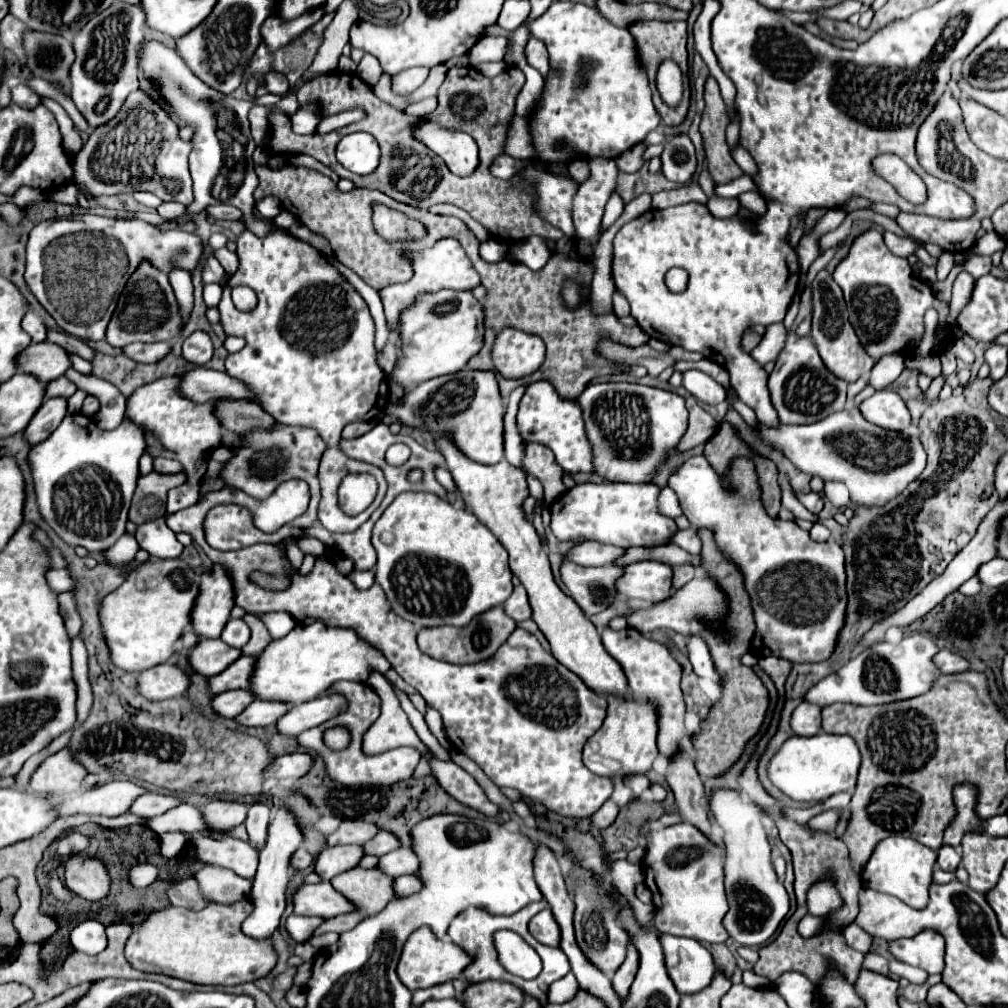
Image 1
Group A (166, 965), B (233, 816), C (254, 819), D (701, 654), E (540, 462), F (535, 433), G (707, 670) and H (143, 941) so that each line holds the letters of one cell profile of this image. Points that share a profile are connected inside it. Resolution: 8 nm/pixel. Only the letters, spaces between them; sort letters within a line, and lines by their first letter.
A H
B
C
D G
E
F

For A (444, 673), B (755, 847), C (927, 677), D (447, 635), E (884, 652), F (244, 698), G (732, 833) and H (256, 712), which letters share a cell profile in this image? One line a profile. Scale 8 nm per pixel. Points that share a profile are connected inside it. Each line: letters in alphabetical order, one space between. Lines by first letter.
A
B G
C E
D
F
H

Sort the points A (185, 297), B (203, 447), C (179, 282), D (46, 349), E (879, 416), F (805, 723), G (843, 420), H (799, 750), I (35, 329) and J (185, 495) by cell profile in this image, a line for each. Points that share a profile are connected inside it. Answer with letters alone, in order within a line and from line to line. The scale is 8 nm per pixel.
A C
B J
D
E
F
G
H
I

